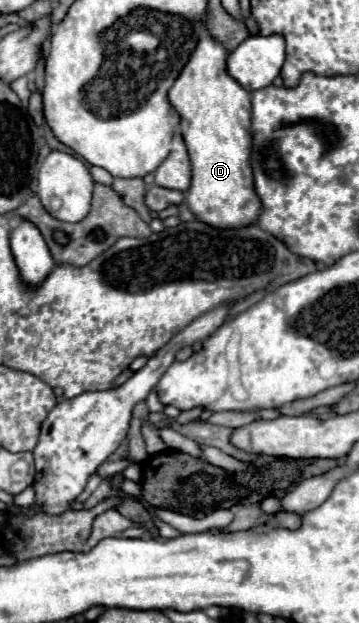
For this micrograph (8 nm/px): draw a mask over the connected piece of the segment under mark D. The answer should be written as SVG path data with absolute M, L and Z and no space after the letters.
M206 32L168 92L170 106L180 114L180 130L192 162L192 186L186 192L186 204L198 220L214 228L246 226L256 222L260 214L250 170L252 94L228 74L226 60L224 44Z

